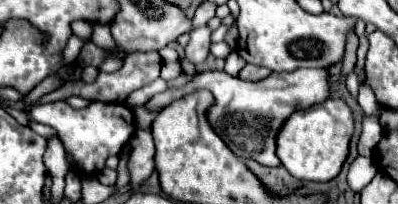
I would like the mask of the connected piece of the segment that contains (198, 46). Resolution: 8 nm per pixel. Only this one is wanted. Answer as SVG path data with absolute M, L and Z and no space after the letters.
M204 25L196 31L190 33L190 41L188 45L184 47L184 57L180 59L182 61L192 61L192 63L202 63L206 57L208 57L208 51L210 51L210 29Z

